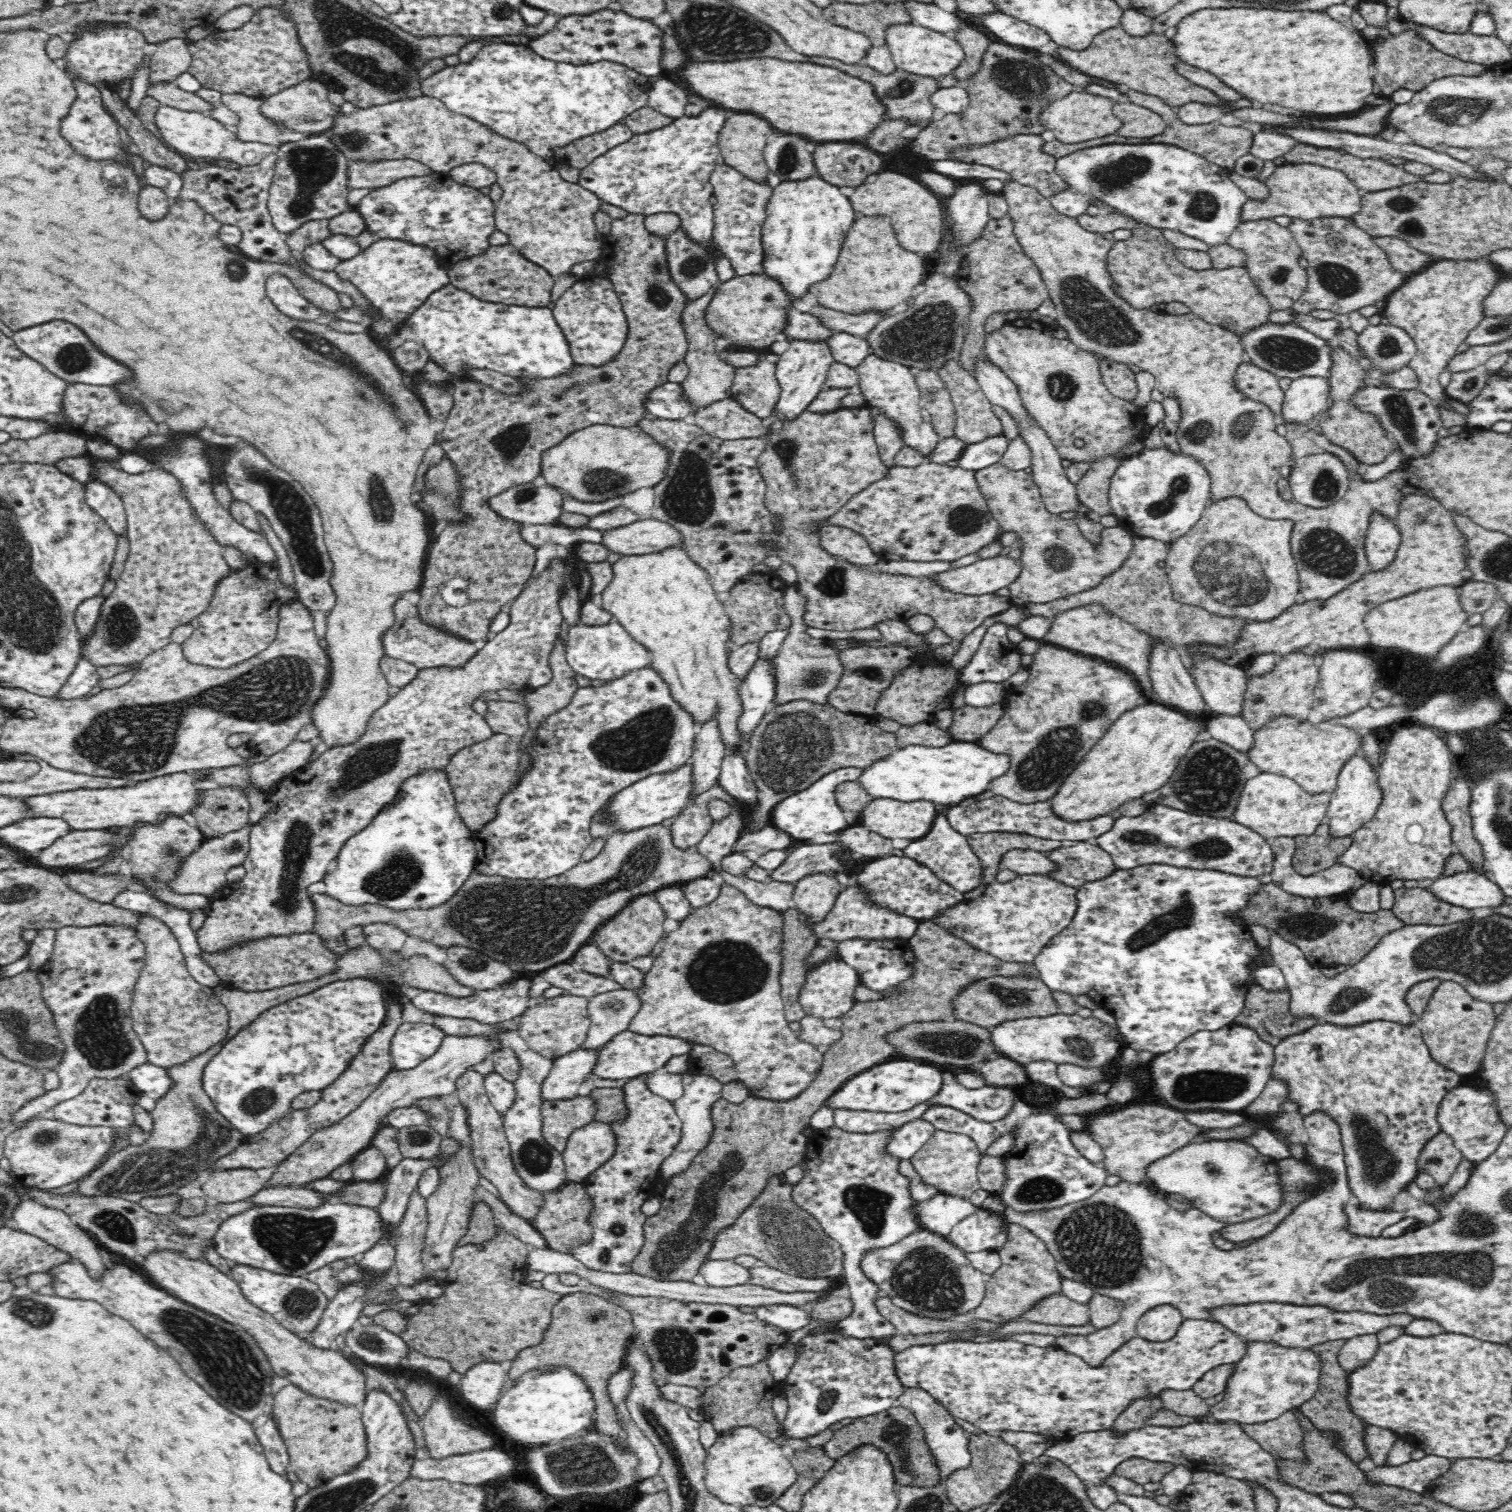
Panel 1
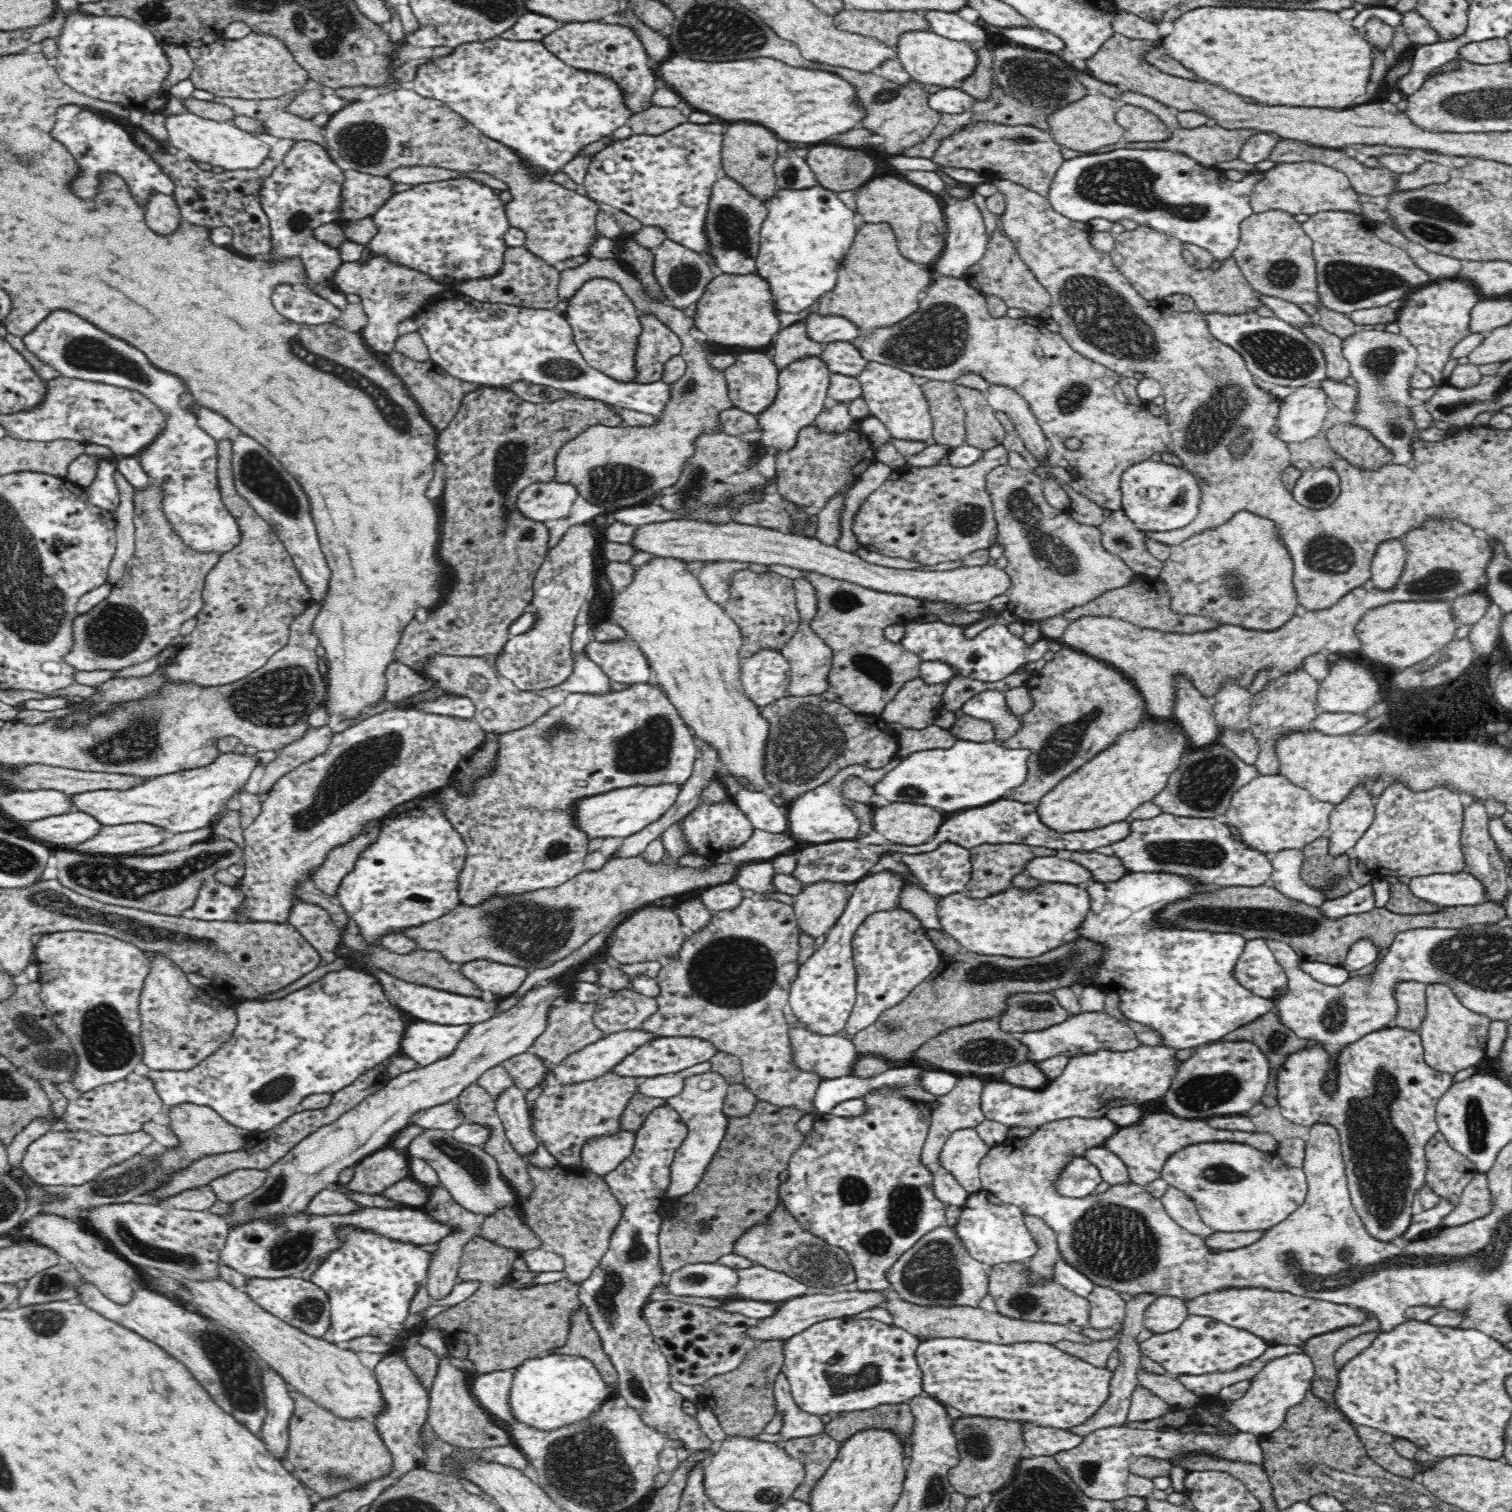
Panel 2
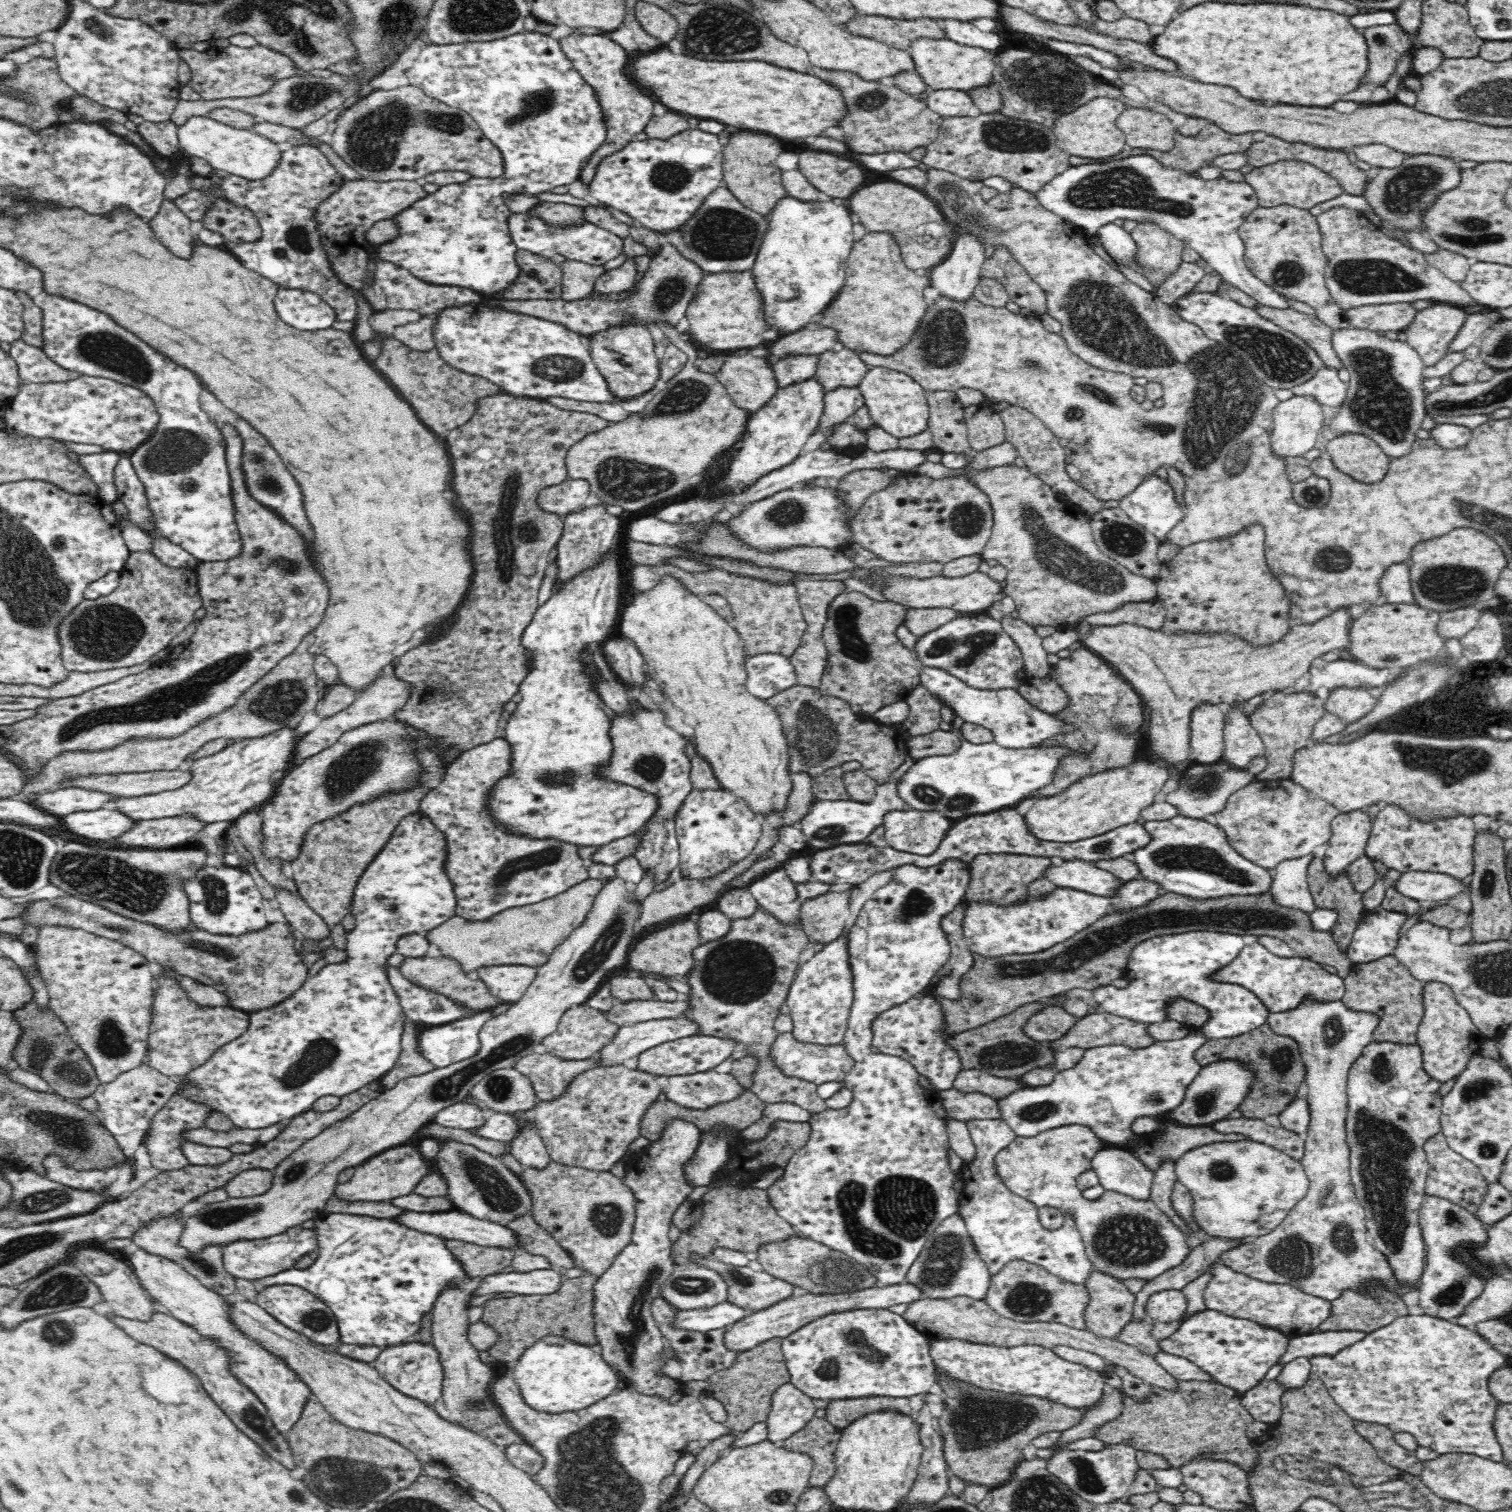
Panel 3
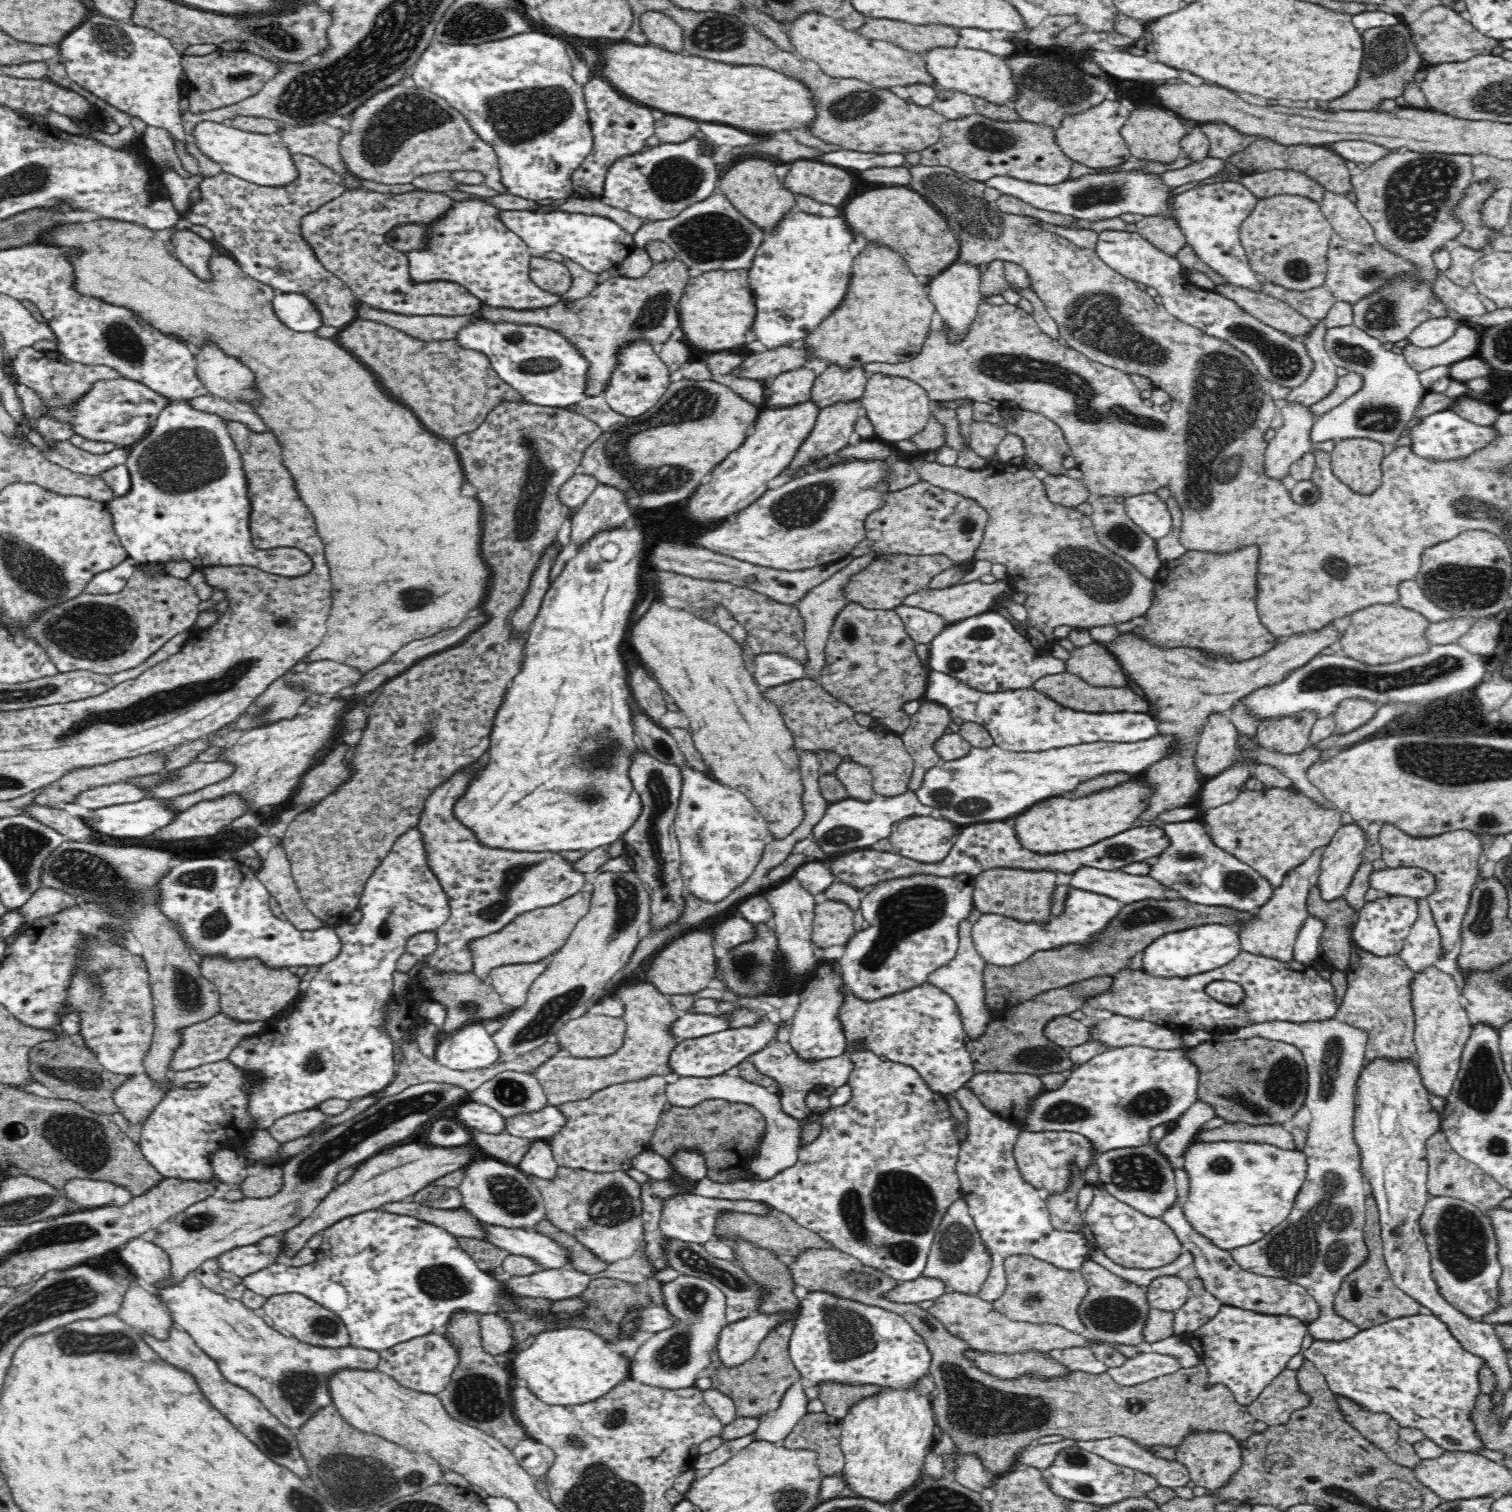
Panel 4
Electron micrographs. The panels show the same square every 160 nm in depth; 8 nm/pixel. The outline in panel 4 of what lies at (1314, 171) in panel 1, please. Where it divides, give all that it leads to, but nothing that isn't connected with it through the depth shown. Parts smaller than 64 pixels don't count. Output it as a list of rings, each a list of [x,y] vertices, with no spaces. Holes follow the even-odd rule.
[[[1282,168],[1241,175],[1239,182],[1251,190],[1258,199],[1278,194],[1292,194],[1319,202],[1324,196],[1324,188],[1320,187],[1316,181],[1298,171]]]

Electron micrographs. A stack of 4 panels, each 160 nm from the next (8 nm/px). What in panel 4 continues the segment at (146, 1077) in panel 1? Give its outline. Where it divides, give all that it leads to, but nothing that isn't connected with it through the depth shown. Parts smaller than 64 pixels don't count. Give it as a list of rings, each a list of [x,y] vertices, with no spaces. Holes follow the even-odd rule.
[[[412,828],[408,830],[401,838],[394,843],[392,850],[382,859],[382,862],[376,867],[376,870],[370,875],[370,878],[366,881],[365,890],[363,891],[359,909],[362,913],[362,918],[356,924],[350,924],[348,922],[344,924],[338,924],[334,926],[338,937],[340,937],[340,950],[336,958],[332,958],[330,962],[323,964],[321,969],[315,974],[314,978],[310,982],[310,986],[305,990],[303,997],[299,1000],[299,1003],[295,1006],[295,1009],[285,1016],[285,1019],[273,1020],[273,1017],[268,1020],[265,1027],[250,1037],[246,1037],[238,1043],[238,1046],[230,1052],[227,1060],[239,1066],[247,1074],[259,1078],[261,1085],[254,1087],[249,1094],[249,1113],[255,1118],[255,1125],[258,1129],[268,1129],[269,1126],[274,1124],[275,1120],[286,1116],[286,1114],[292,1114],[302,1110],[310,1110],[318,1108],[319,1104],[322,1104],[325,1100],[331,1098],[346,1099],[347,1101],[356,1101],[364,1098],[368,1095],[374,1095],[376,1092],[384,1090],[395,1078],[394,1057],[392,1057],[392,1045],[391,1039],[384,1033],[384,1008],[386,1008],[386,1002],[390,998],[390,994],[393,992],[393,972],[396,970],[396,960],[406,952],[407,942],[410,937],[418,934],[422,931],[435,931],[440,928],[450,916],[450,906],[447,895],[438,882],[438,877],[434,876],[432,870],[426,862],[426,849],[424,849],[424,843],[422,843],[422,834]]]

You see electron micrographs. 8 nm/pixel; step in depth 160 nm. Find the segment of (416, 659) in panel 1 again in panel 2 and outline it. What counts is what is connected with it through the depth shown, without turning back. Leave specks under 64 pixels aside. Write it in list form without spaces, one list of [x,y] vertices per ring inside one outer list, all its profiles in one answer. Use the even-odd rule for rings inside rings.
[[[436,655],[427,664],[425,674],[448,694],[470,698],[474,703],[474,716],[469,720],[474,721],[490,736],[512,732],[531,725],[551,709],[546,698],[534,691],[521,691],[516,694],[504,688],[500,684],[500,678],[494,673],[490,659]]]

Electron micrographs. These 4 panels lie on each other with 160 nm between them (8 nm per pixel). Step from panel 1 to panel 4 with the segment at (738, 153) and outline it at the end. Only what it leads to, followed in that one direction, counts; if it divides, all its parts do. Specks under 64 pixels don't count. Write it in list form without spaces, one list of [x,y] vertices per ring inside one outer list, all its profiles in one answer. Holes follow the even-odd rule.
[[[744,158],[738,164],[728,167],[726,172],[719,177],[717,184],[734,208],[752,221],[758,229],[762,229],[765,234],[772,233],[785,214],[796,210],[797,206],[794,193],[778,182],[774,170],[776,170],[776,164],[772,160]]]

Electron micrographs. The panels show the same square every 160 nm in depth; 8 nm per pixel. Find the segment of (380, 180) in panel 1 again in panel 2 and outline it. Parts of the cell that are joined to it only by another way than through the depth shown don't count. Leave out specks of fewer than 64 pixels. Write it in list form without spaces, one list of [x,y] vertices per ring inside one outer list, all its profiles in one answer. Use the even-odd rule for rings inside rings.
[[[418,165],[397,168],[388,177],[398,184],[425,185],[426,183],[440,182],[446,179],[460,178],[461,176],[462,173],[455,170]]]

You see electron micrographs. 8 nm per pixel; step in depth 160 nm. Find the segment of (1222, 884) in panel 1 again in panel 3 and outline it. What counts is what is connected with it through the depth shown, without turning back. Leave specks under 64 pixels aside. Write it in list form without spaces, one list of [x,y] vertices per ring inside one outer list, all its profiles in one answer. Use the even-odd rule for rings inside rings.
[[[1148,879],[1125,881],[1117,890],[1118,894],[1113,898],[1116,904],[1112,906],[1110,912],[1122,912],[1122,910],[1145,906],[1148,902],[1159,898],[1158,890],[1160,890],[1160,885]],[[1194,930],[1182,934],[1170,934],[1149,938],[1136,945],[1131,952],[1124,975],[1130,984],[1117,988],[1112,984],[1094,990],[1096,1005],[1100,1010],[1154,1024],[1166,1020],[1164,1002],[1174,998],[1187,998],[1208,1008],[1210,1020],[1201,1027],[1189,1028],[1201,1032],[1208,1039],[1233,1038],[1246,1034],[1267,1023],[1266,1005],[1246,987],[1234,983],[1221,983],[1209,977],[1228,966],[1246,946],[1244,938],[1237,934]]]

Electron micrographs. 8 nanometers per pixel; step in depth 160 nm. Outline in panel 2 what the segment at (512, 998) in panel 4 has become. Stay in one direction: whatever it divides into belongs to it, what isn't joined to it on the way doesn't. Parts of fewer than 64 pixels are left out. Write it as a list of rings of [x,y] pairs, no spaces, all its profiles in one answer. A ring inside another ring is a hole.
[[[480,959],[461,964],[462,974],[480,988],[490,990],[499,999],[509,997],[526,980],[528,969]]]

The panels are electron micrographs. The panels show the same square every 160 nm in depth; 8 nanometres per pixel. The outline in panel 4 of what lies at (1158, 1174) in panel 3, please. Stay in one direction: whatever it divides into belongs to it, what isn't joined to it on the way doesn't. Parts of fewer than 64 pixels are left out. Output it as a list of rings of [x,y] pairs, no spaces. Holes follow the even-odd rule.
[[[1196,1101],[1178,1120],[1176,1127],[1157,1144],[1159,1151],[1166,1156],[1174,1169],[1184,1166],[1184,1153],[1201,1130],[1202,1124],[1214,1118],[1210,1105]],[[1174,1204],[1173,1207],[1170,1207],[1163,1214],[1162,1219],[1175,1232],[1183,1249],[1192,1254],[1193,1264],[1205,1289],[1216,1296],[1222,1305],[1236,1306],[1262,1314],[1290,1315],[1302,1319],[1302,1322],[1308,1325],[1318,1318],[1320,1308],[1304,1287],[1284,1278],[1261,1276],[1243,1270],[1233,1260],[1231,1252],[1218,1249],[1208,1238],[1204,1238],[1198,1234],[1198,1231],[1194,1231],[1194,1227],[1186,1220],[1183,1209],[1178,1205]]]

